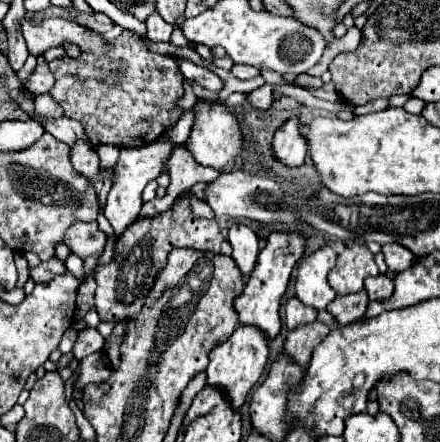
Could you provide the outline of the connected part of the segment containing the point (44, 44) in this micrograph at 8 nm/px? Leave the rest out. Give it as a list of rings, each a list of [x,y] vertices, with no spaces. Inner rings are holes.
[[[20,19],[20,31],[32,55],[42,55],[50,47],[58,47],[64,41],[72,41],[82,49],[92,51],[94,55],[102,55],[108,47],[102,37],[74,21],[66,19]]]

